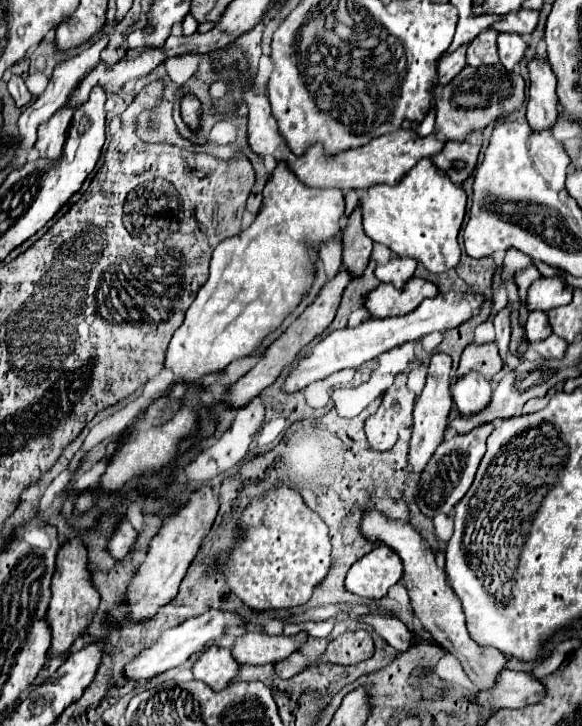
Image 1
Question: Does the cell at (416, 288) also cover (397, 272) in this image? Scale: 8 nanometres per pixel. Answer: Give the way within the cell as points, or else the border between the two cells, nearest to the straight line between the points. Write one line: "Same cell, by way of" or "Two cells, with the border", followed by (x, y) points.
Two cells, with the border (380, 284), (391, 284), (392, 286), (395, 286), (397, 289), (400, 289), (403, 288), (403, 285), (405, 285), (407, 281), (410, 281), (415, 275)

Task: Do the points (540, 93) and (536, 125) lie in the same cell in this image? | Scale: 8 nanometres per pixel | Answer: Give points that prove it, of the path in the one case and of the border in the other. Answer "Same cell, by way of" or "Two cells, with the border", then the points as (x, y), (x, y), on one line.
Same cell, by way of (539, 109)

